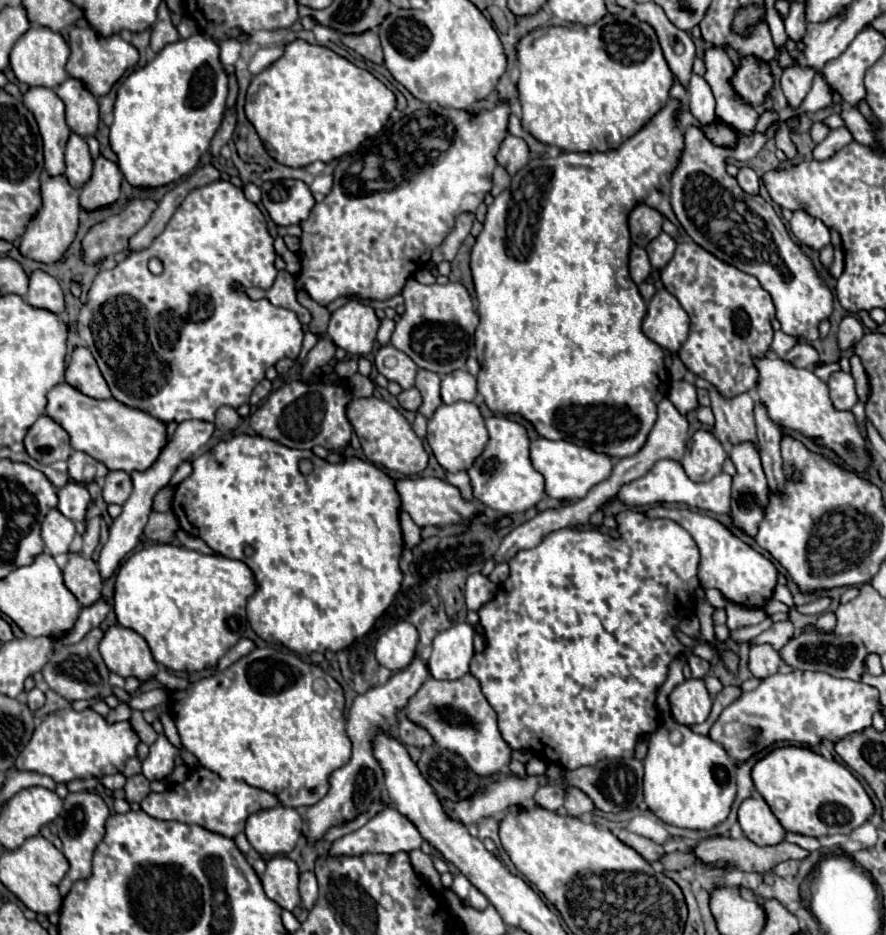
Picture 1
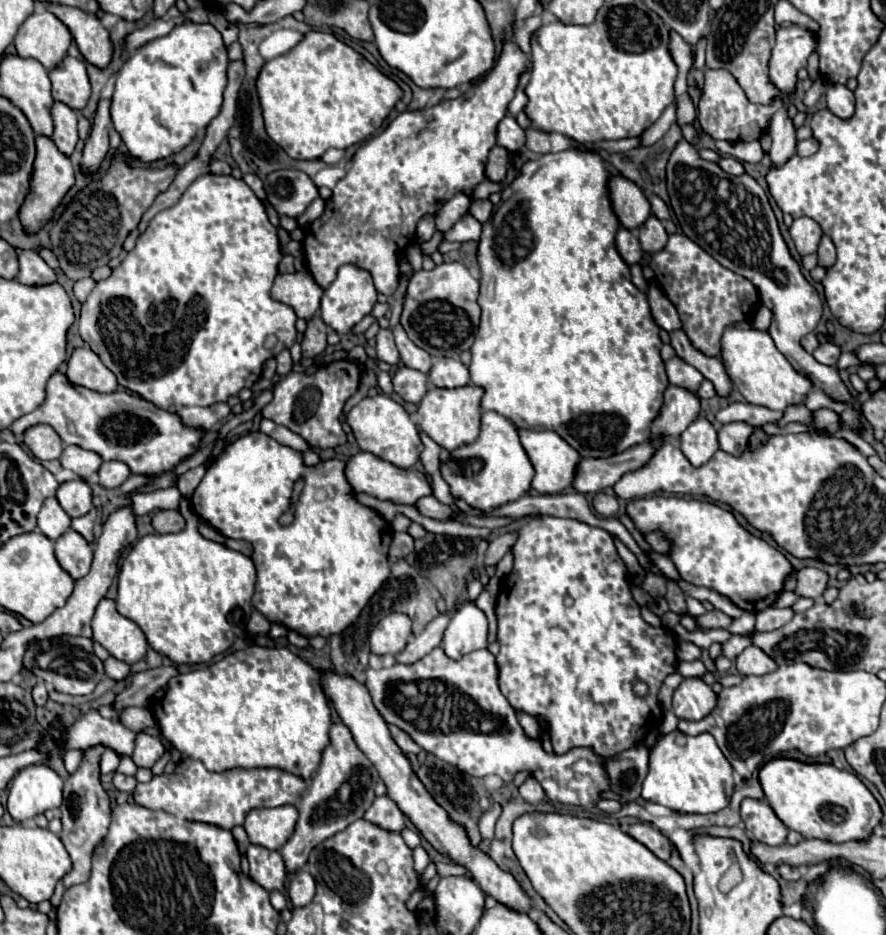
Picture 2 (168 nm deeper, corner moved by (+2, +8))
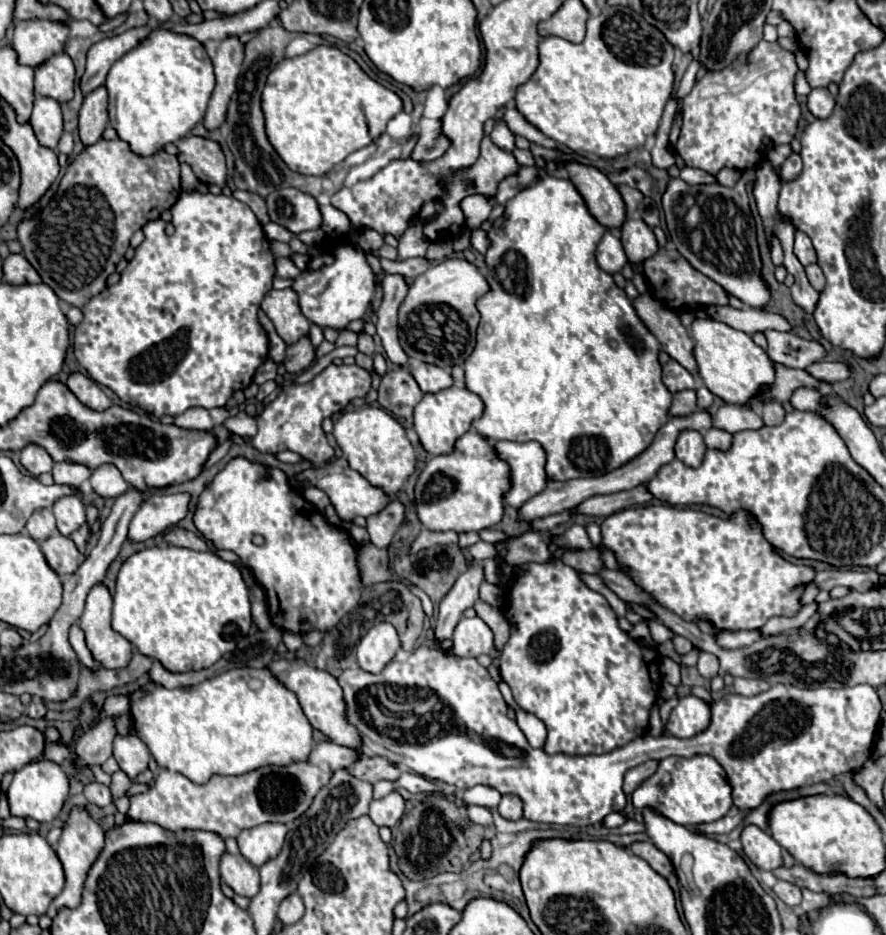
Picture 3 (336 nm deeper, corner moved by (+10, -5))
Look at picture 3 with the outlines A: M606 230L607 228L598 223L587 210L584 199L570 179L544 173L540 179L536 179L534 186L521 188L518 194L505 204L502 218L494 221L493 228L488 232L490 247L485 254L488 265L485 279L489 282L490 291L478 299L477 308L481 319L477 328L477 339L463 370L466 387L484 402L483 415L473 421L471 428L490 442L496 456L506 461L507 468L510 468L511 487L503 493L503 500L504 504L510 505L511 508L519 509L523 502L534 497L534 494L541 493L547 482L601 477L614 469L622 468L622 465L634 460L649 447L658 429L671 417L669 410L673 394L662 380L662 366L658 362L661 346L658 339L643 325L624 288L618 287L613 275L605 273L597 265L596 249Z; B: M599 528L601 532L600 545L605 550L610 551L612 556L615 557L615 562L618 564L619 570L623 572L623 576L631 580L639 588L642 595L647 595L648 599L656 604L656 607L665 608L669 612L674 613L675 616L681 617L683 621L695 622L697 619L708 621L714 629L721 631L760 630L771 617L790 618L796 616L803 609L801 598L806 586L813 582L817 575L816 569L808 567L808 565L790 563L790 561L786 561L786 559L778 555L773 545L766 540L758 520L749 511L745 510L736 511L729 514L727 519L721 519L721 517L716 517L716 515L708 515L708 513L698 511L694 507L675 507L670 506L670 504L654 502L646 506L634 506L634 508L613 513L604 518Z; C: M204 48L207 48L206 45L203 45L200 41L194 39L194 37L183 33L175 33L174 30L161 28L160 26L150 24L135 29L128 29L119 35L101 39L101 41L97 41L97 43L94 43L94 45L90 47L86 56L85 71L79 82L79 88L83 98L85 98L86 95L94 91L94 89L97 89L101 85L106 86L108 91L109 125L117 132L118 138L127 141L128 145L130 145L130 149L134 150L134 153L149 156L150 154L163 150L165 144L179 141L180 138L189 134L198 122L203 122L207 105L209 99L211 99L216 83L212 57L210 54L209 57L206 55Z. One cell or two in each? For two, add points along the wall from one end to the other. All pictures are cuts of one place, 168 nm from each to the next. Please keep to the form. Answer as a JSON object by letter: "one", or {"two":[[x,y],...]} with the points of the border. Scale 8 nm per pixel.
{"A":{"two":[[490,442],[501,439],[515,442],[535,440],[546,455],[544,469],[547,481]]},"B":"one","C":{"two":[[154,26],[109,68],[104,84]]}}

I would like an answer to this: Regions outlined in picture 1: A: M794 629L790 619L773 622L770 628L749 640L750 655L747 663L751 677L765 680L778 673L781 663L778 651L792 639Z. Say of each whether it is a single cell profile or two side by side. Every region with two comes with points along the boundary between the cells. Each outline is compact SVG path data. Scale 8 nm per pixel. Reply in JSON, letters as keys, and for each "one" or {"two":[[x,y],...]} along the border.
{"A":{"two":[[750,649],[756,644],[767,643],[777,651]]}}

